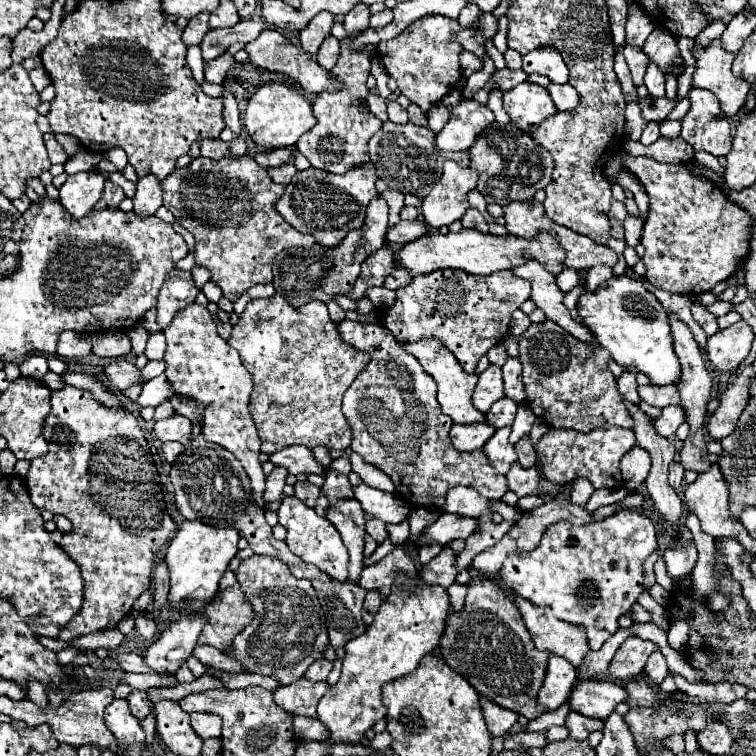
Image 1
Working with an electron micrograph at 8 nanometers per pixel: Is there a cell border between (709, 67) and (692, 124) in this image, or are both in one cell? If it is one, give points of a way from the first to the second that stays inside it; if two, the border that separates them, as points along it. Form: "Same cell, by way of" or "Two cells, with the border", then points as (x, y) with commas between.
Two cells, with the border (692, 87), (712, 92), (718, 99), (722, 112), (729, 118)

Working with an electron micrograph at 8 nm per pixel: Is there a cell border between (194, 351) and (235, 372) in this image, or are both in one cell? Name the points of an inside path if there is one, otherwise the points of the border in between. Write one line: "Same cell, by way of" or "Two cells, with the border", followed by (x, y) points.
Same cell, by way of (233, 372)

